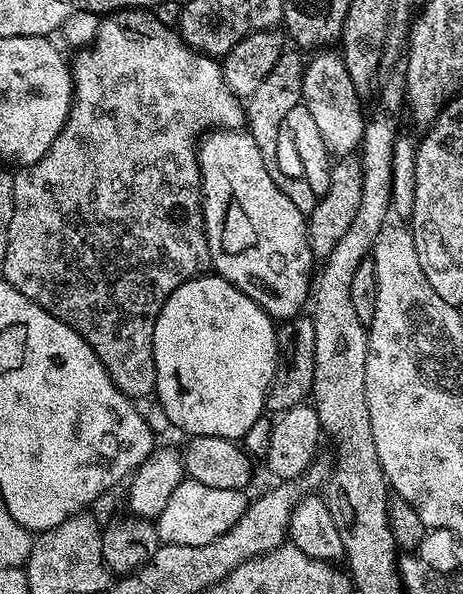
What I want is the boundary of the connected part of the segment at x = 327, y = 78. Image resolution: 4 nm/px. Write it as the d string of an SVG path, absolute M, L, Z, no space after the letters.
M333 52L315 53L306 60L303 69L302 106L307 107L313 121L317 121L317 130L325 140L325 149L329 149L331 156L349 157L363 144L365 111L363 115L363 103L359 100L362 99L361 93L349 78L349 69L345 69L342 54L331 53Z

